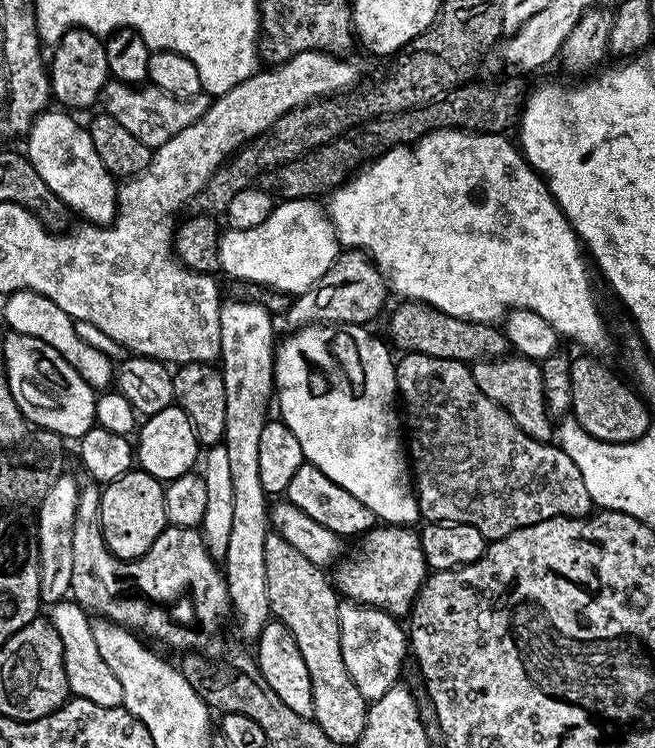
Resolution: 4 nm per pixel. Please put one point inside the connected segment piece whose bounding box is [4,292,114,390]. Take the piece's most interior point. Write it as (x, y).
(30, 313)

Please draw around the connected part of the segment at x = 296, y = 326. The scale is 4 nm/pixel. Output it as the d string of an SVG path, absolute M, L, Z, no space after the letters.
M344 250L336 261L322 274L315 288L299 293L291 301L286 315L289 329L299 330L316 325L335 326L337 324L371 325L371 320L380 312L384 299L390 294L384 275L379 272L372 260L360 250Z

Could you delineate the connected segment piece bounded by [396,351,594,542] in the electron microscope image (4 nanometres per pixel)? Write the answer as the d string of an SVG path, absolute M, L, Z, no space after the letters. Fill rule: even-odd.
M409 351L396 360L396 387L402 401L402 420L406 425L406 451L410 457L410 467L414 477L416 501L420 503L420 515L425 521L433 524L469 524L482 530L485 541L500 540L519 528L534 526L538 522L546 522L555 516L586 516L593 511L590 490L586 490L586 482L582 482L582 473L574 466L574 458L566 454L555 443L530 438L510 418L510 414L498 402L490 402L482 390L478 390L478 382L474 382L472 369L462 361L448 361L442 357L431 357L430 354Z

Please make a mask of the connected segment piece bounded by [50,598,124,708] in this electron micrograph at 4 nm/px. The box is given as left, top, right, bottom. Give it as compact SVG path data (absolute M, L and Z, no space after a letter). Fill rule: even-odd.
M65 598L59 603L51 605L50 612L52 612L50 619L54 630L58 630L58 638L62 638L69 693L73 697L89 700L98 706L121 707L124 703L122 685L118 683L118 678L114 678L110 666L106 666L106 662L102 662L102 654L98 654L98 645L94 643L92 620L89 613L71 598Z

